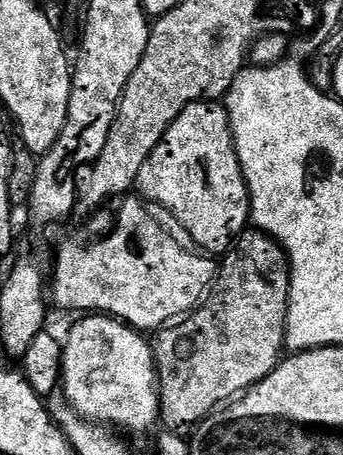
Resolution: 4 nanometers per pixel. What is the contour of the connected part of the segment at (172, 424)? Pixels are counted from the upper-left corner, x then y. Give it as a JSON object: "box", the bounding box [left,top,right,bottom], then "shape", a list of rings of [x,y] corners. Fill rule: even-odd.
{"box":[152,232,290,432],"shape":[[[246,232],[238,239],[236,245],[227,250],[221,259],[218,268],[218,277],[212,287],[212,293],[191,313],[181,320],[157,331],[153,335],[152,345],[154,348],[154,362],[158,365],[158,410],[161,425],[170,432],[186,432],[191,428],[197,428],[206,421],[211,414],[215,413],[223,404],[237,399],[239,396],[252,389],[260,380],[264,380],[278,367],[278,363],[284,357],[286,344],[286,317],[288,316],[288,300],[290,299],[290,261],[286,255],[286,249],[274,238],[261,232]]]}

